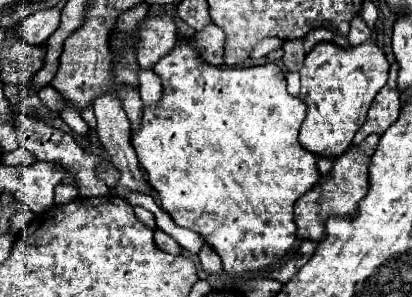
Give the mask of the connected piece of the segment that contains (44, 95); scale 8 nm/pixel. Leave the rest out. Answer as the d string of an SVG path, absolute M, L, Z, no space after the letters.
M44 86L44 88L40 88L38 96L40 96L40 100L42 100L52 112L58 112L58 110L62 108L60 96L58 96L58 92L56 92L52 86Z

